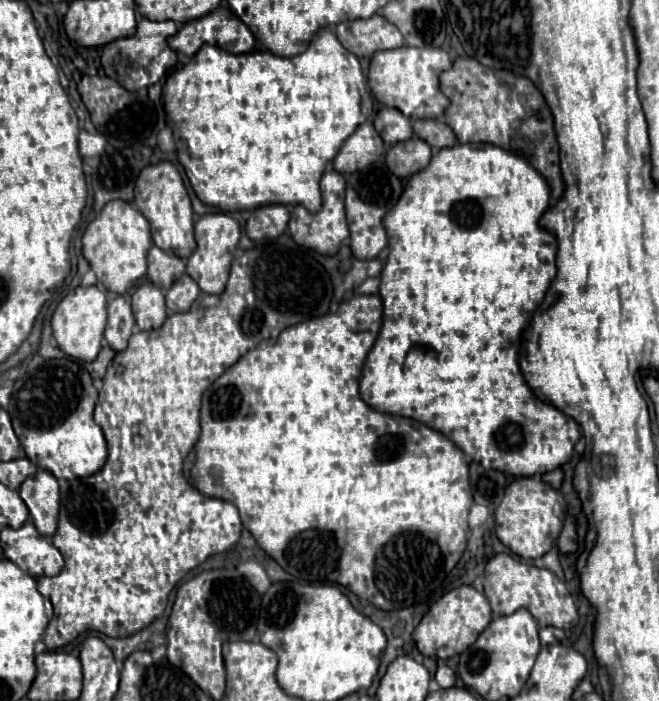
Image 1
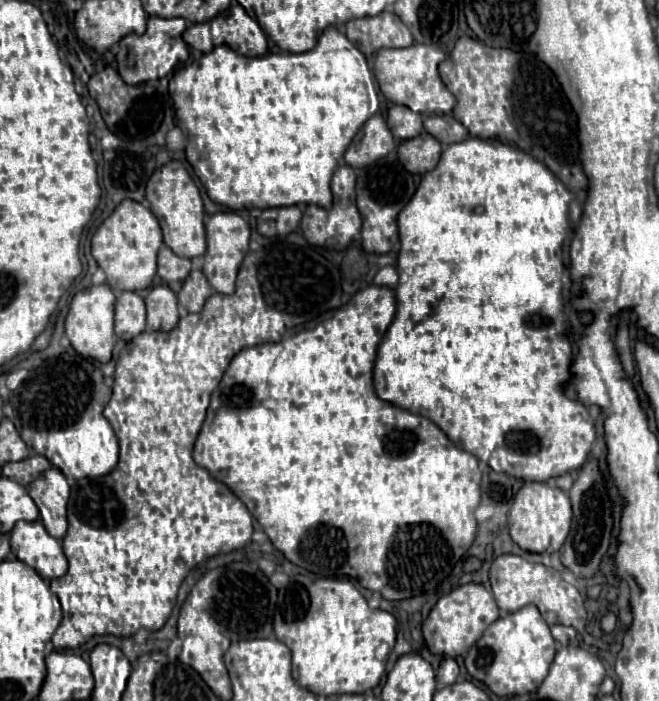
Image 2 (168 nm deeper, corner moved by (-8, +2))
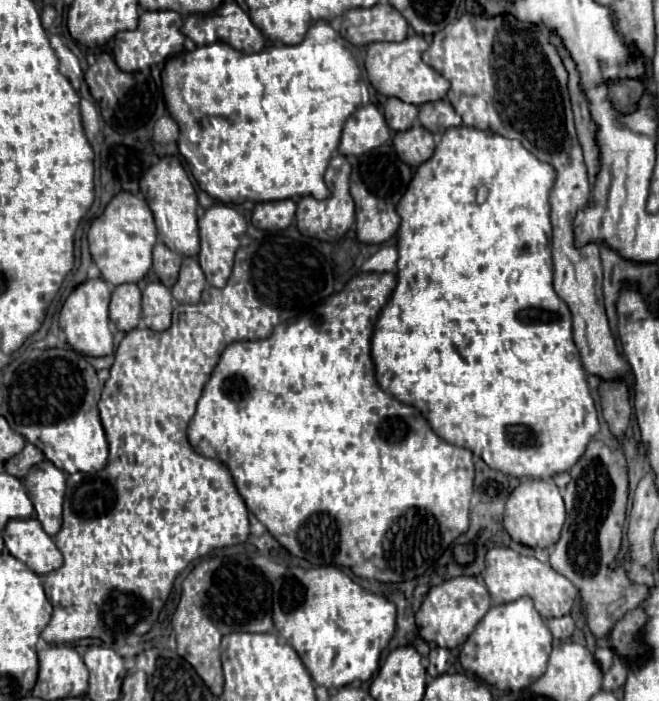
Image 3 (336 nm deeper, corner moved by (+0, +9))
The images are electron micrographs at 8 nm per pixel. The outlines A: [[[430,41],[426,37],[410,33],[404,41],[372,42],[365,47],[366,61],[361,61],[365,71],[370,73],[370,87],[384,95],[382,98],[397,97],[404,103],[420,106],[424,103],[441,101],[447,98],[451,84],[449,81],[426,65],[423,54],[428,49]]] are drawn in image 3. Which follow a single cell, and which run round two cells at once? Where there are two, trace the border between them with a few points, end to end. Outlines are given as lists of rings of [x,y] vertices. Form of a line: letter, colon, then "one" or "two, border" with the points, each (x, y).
A: one

